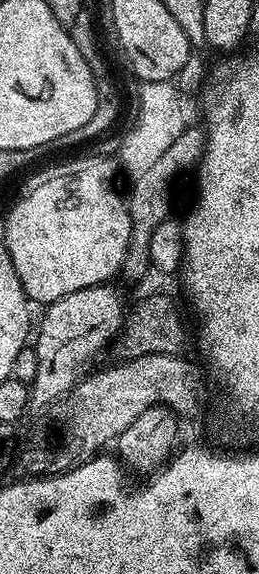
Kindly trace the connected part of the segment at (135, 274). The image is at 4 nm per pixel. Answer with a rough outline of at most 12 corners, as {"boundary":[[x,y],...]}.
{"boundary":[[187,126],[133,180],[132,233],[121,278],[151,270],[151,239],[171,216],[174,186],[206,147]]}

